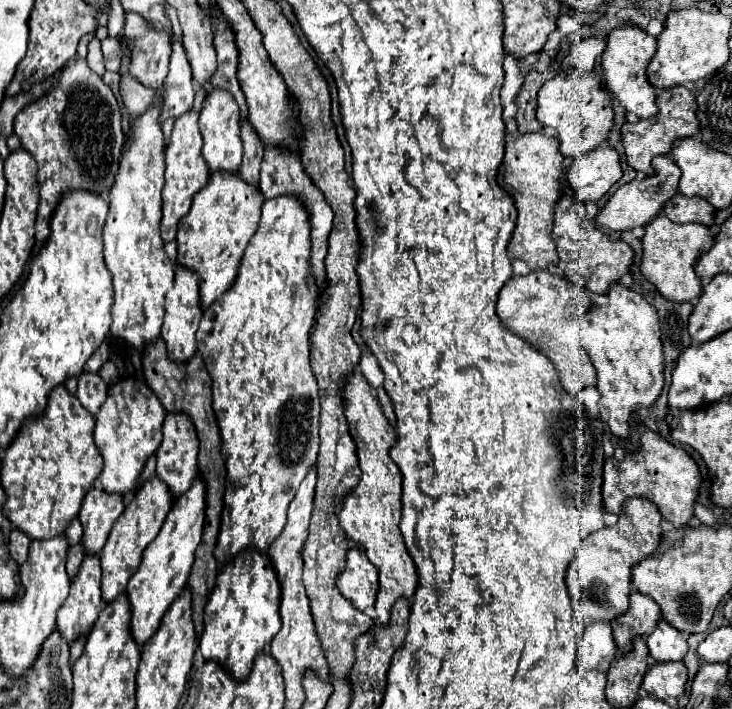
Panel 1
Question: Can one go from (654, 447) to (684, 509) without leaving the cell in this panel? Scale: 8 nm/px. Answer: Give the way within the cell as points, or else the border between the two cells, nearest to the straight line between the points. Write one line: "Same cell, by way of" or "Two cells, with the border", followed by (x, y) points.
Same cell, by way of (660, 464), (681, 486)

